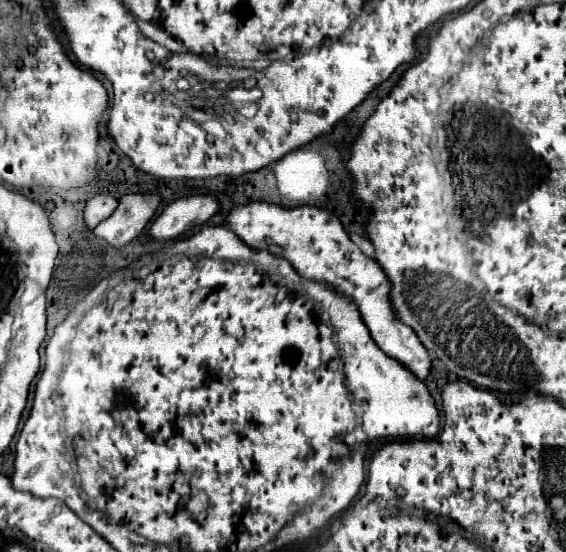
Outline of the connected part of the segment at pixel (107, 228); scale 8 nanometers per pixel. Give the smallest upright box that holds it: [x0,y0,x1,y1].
[93,194,159,250]

